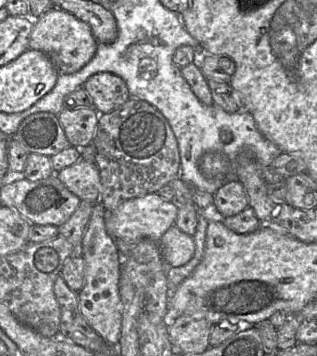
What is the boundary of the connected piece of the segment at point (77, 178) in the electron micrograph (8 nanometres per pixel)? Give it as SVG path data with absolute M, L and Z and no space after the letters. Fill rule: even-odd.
M81 158L75 164L65 167L55 175L70 192L81 200L91 203L100 200L100 173L95 162Z

